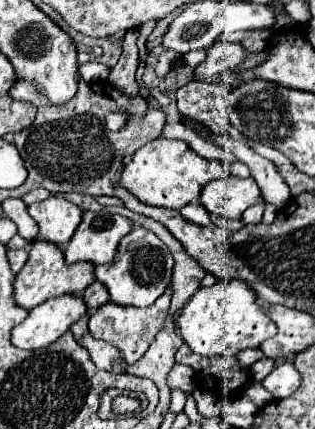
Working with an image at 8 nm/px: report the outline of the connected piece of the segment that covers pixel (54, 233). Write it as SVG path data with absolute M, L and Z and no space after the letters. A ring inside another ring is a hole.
M51 195L41 203L29 205L29 215L39 225L39 239L55 245L65 245L81 223L83 211L73 203Z

